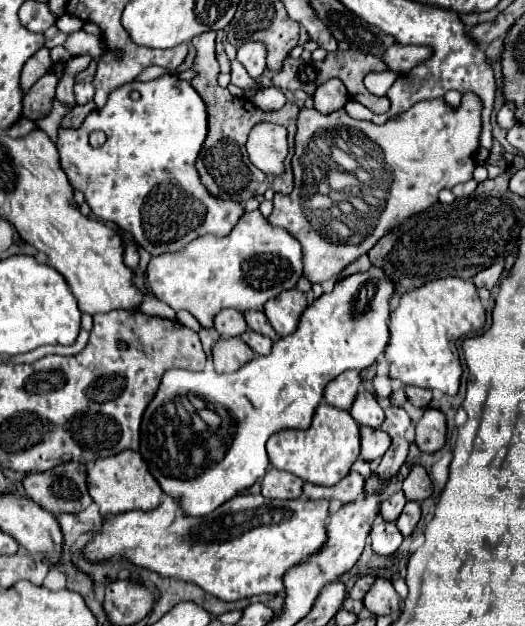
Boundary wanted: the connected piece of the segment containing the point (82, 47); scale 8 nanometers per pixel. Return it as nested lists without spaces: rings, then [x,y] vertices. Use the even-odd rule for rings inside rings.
[[[78,31],[78,33],[68,35],[64,47],[66,47],[72,55],[90,55],[90,57],[94,57],[94,59],[98,59],[98,57],[102,55],[102,49],[104,49],[100,37],[90,35],[90,33],[86,33],[86,31]]]

